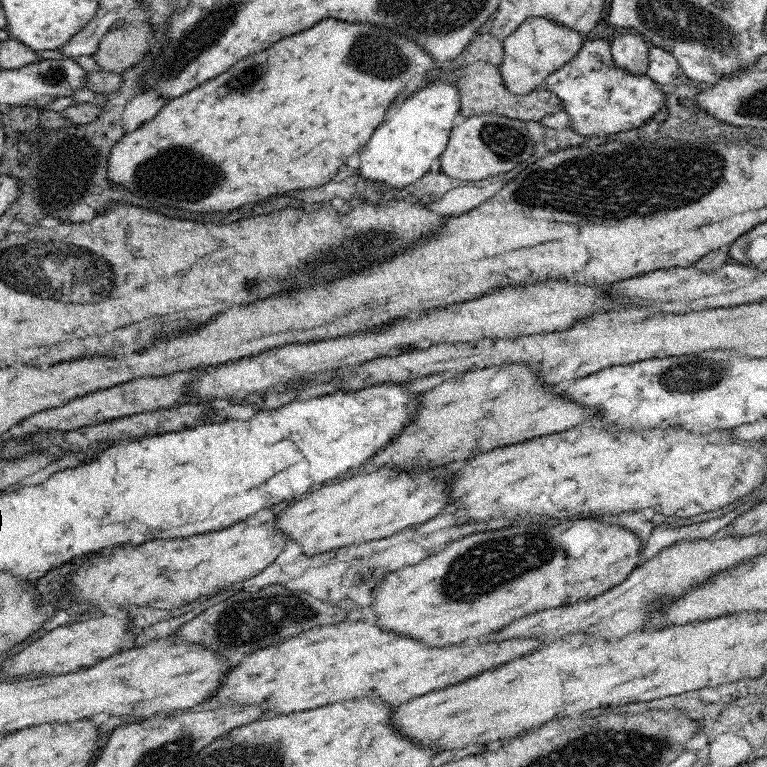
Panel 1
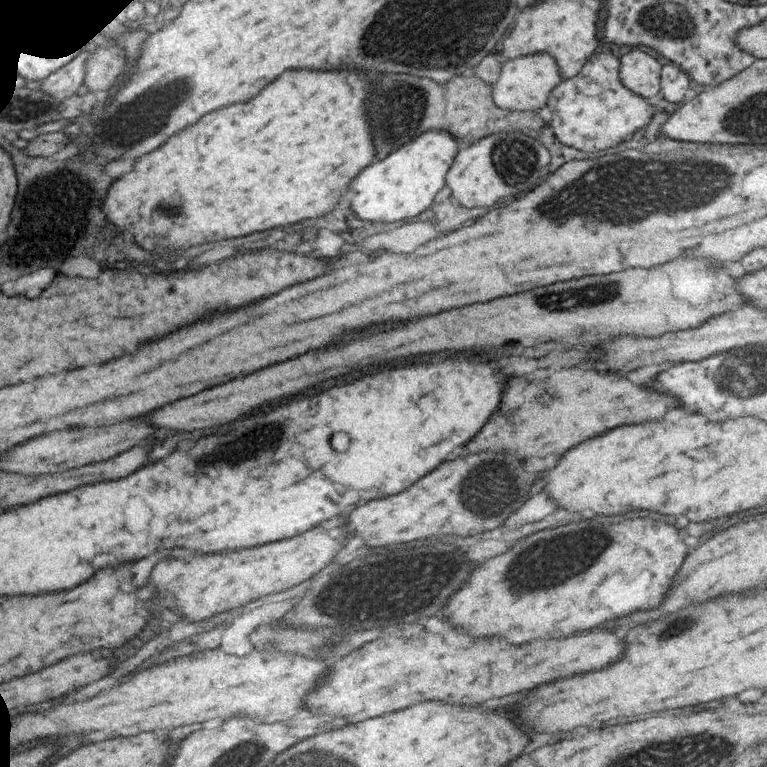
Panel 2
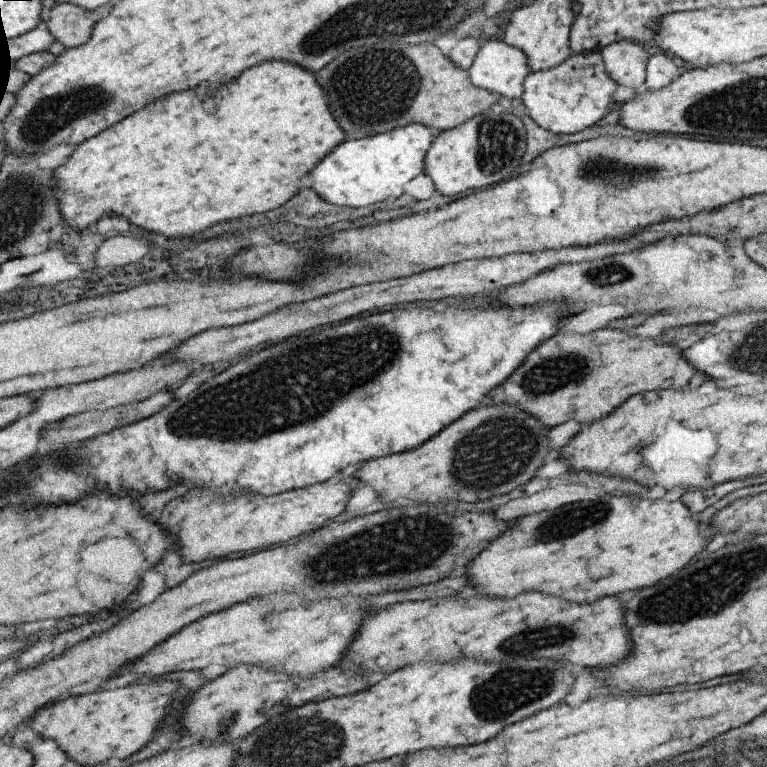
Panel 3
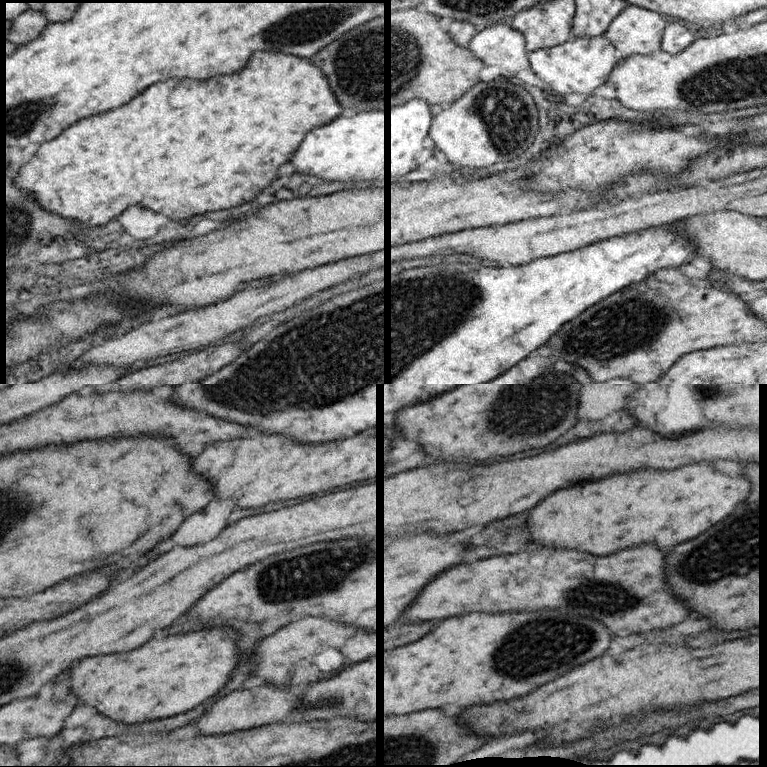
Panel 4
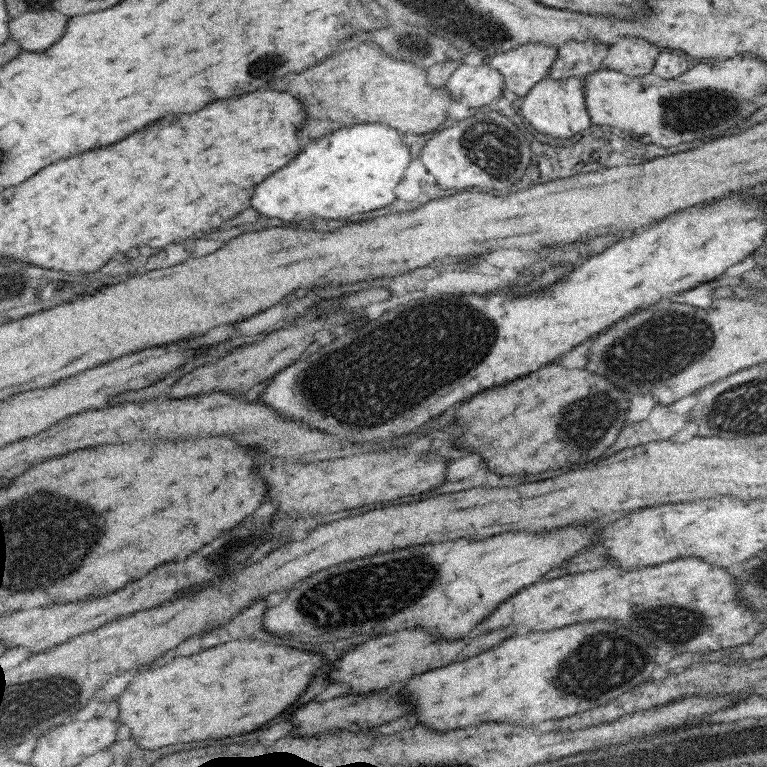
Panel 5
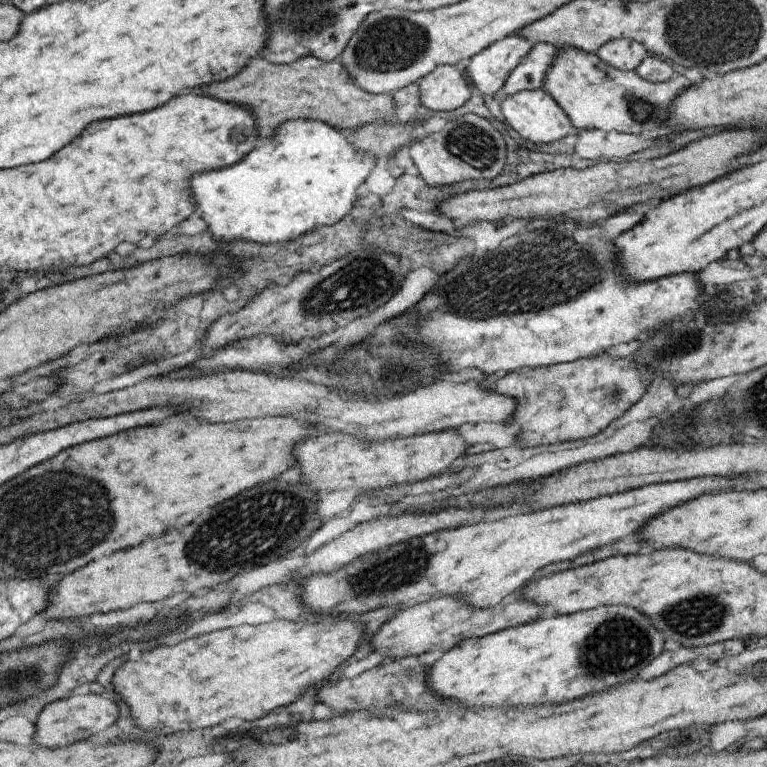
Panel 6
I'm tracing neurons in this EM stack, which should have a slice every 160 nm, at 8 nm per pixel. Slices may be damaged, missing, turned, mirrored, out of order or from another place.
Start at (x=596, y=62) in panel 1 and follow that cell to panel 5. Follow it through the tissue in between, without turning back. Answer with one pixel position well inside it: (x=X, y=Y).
(x=556, y=108)

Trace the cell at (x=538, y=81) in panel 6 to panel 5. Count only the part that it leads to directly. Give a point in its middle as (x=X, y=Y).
(x=574, y=59)

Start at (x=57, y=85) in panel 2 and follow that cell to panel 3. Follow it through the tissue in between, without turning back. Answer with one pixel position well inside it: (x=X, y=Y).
(x=37, y=40)

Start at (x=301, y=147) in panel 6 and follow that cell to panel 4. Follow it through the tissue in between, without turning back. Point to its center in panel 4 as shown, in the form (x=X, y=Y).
(x=374, y=145)

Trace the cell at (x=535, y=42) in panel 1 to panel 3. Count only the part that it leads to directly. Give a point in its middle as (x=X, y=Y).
(x=497, y=67)

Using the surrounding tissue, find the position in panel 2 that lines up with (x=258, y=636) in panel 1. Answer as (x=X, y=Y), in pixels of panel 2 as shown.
(x=286, y=661)

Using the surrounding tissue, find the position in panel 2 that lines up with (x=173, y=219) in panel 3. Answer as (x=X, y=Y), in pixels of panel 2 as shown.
(x=190, y=252)

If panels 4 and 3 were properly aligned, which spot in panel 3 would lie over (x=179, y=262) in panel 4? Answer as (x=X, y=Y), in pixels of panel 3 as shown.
(x=164, y=286)

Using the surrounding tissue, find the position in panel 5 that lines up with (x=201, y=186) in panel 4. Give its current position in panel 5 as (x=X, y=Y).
(x=201, y=216)

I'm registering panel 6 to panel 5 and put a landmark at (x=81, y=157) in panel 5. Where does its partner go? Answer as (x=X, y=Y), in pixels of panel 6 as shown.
(x=67, y=149)

